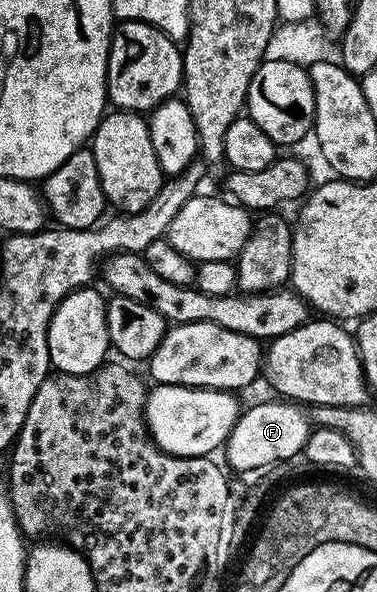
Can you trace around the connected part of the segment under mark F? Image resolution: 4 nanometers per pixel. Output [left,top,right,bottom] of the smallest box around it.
[226,398,310,473]

